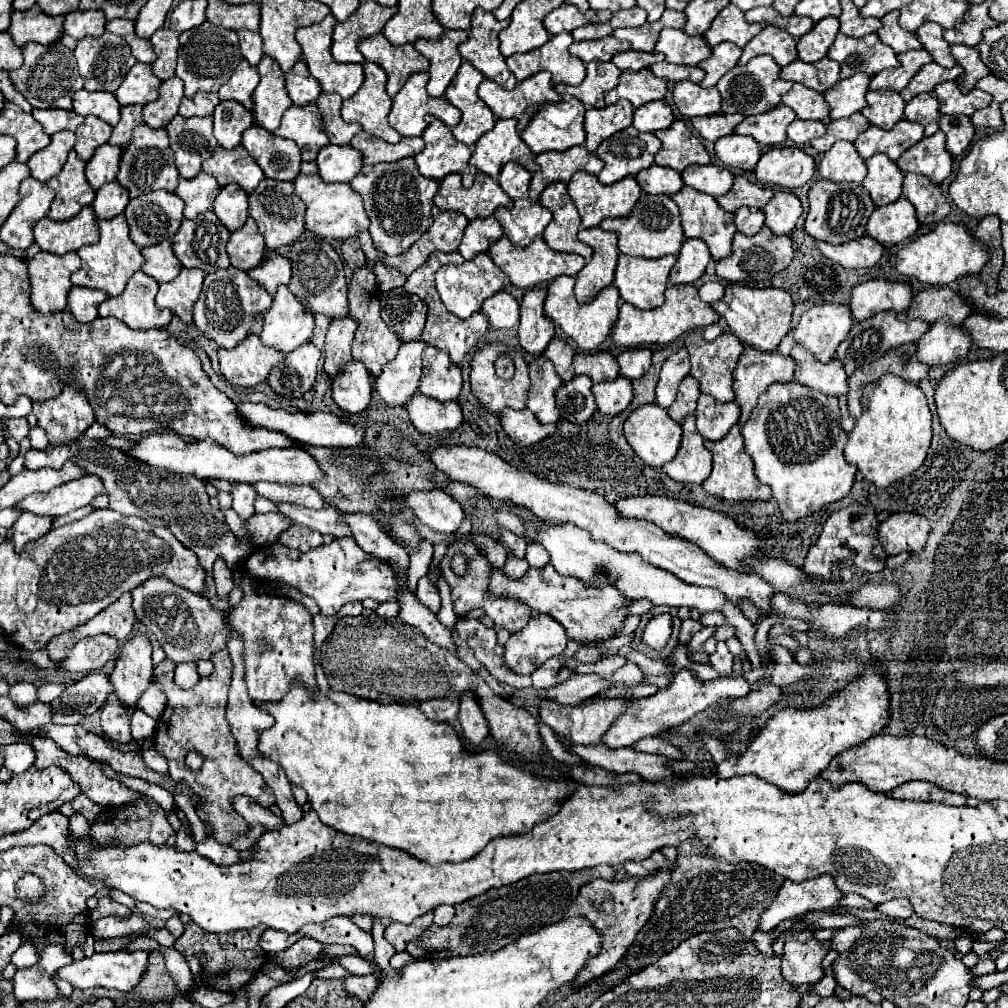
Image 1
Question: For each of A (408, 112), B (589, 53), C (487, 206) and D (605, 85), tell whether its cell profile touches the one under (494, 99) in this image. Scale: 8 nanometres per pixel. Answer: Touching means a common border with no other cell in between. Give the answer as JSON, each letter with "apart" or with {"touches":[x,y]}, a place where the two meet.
{"A":"apart","B":"apart","C":"apart","D":{"touches":[558,92]}}

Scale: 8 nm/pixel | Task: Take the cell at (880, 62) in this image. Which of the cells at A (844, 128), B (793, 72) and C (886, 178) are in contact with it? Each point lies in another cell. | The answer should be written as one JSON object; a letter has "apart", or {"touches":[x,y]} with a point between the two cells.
{"A":"apart","B":{"touches":[838,63]},"C":"apart"}

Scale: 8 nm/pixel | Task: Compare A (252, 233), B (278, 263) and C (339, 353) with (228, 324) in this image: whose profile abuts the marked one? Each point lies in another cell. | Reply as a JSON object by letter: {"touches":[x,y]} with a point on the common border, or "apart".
{"A":{"touches":[238,268]},"B":{"touches":[258,283]},"C":"apart"}

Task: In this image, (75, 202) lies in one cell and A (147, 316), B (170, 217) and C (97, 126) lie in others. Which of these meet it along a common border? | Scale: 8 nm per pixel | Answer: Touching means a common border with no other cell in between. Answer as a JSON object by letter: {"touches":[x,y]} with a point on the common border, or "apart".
{"A":"apart","B":"apart","C":{"touches":[78,156]}}

